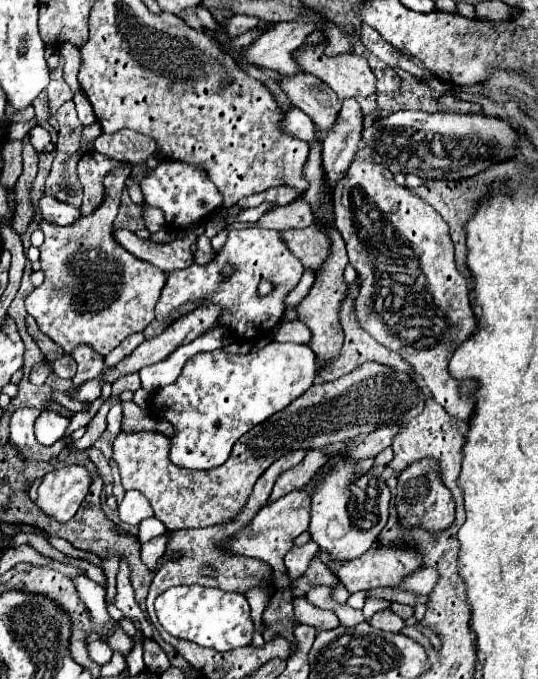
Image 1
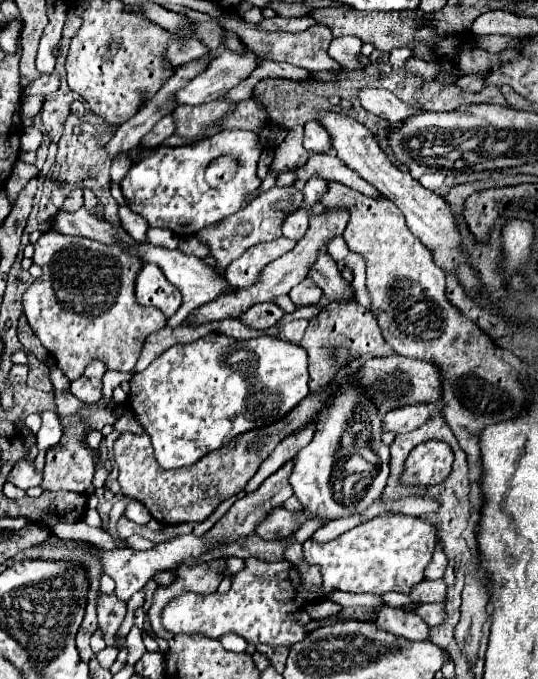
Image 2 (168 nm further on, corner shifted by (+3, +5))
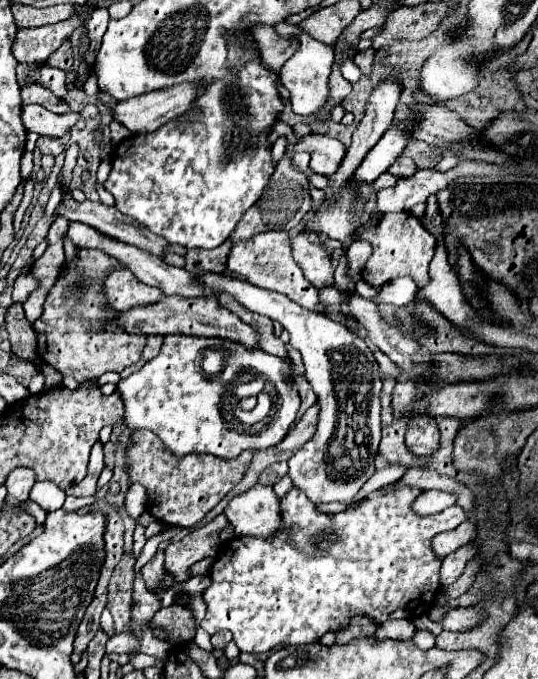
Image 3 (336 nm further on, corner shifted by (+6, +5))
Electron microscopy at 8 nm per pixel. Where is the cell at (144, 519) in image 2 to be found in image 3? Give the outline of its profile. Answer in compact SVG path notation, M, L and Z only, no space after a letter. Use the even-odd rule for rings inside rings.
M136 523L136 531L134 531L133 535L134 545L132 551L136 560L139 558L142 548L147 541L144 531L146 531L146 527L144 527L144 525L140 525L140 523Z

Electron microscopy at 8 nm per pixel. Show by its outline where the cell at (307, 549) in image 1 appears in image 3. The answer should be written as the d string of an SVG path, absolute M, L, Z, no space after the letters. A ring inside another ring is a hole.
M422 491L412 503L412 511L416 515L432 515L432 513L440 513L442 509L446 509L446 507L450 507L454 503L456 503L456 497L452 493Z

